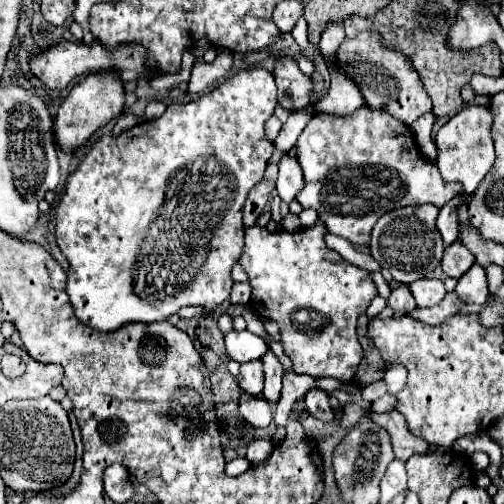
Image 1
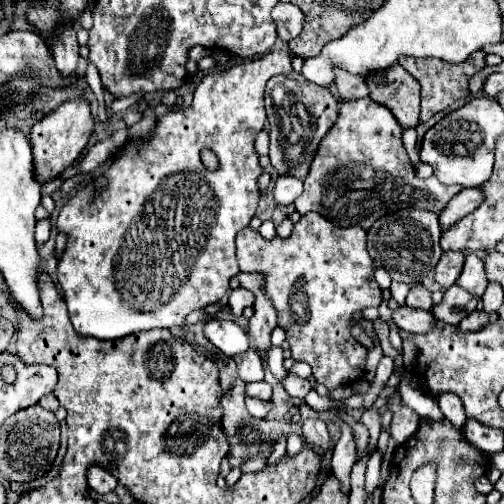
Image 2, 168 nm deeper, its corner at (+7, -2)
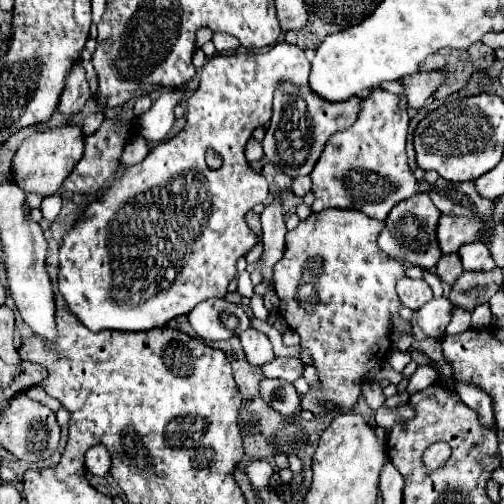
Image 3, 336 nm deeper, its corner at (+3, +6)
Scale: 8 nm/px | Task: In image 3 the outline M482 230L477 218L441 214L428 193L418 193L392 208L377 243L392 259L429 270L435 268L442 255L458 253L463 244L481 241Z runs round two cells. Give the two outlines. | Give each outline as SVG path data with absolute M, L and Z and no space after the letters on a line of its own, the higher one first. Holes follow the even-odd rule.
M428 193L415 194L414 198L404 200L392 208L385 221L384 230L378 237L378 247L392 259L407 266L420 266L425 270L435 268L442 256L436 238L436 225L440 216L440 210L433 204Z
M441 214L437 220L436 238L442 255L458 253L460 246L481 241L483 226L477 218Z

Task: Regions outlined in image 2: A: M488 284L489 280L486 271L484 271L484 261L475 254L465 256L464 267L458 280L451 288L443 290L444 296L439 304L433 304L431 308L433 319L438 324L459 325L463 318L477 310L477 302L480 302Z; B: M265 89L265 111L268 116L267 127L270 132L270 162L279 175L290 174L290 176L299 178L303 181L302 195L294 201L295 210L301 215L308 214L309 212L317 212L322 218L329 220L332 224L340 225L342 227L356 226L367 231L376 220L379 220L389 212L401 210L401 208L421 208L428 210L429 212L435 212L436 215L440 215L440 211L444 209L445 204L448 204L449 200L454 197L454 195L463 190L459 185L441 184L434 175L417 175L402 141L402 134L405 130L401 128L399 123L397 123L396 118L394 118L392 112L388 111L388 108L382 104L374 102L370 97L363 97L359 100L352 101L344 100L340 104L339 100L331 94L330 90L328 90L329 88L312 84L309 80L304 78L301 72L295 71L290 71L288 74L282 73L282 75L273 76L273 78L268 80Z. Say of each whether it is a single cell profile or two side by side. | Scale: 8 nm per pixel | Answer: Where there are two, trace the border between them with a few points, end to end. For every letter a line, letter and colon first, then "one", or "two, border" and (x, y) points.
A: two, border (455, 284), (462, 287), (477, 301)
B: two, border (340, 104), (336, 119), (317, 145), (303, 180)

